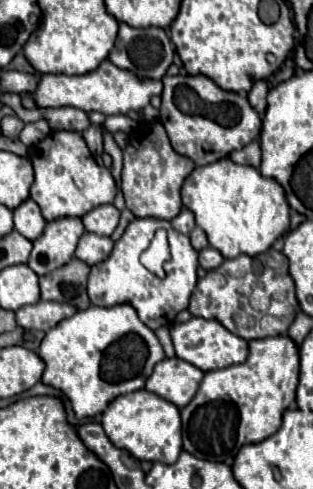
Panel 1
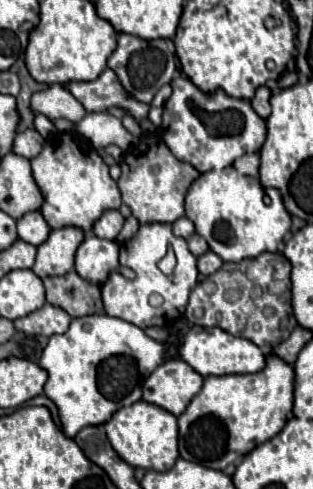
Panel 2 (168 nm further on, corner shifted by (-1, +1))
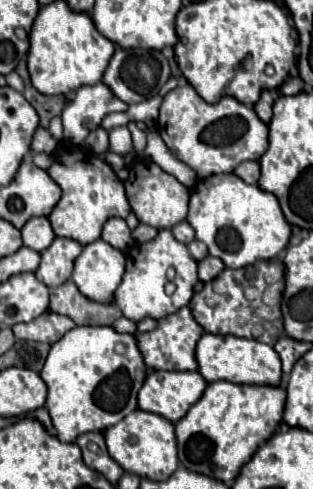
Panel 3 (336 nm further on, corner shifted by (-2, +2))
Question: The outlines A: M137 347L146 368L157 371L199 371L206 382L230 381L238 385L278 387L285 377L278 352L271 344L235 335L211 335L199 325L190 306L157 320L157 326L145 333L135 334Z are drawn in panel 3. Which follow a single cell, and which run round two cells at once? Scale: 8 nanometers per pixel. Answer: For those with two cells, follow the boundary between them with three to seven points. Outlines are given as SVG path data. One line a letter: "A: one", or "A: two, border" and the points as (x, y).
A: two, border (204, 332), (199, 337), (194, 351), (199, 370)

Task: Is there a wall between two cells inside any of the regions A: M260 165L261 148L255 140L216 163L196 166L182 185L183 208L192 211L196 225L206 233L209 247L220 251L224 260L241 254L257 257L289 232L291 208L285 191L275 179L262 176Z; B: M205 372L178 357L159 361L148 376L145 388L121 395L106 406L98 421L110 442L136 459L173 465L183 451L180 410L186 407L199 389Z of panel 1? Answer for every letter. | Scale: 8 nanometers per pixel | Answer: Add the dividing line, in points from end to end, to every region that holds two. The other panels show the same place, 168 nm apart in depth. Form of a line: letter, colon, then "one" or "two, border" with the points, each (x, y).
A: two, border (228, 158), (237, 164), (249, 165), (258, 169)
B: two, border (144, 388), (165, 398), (179, 410)

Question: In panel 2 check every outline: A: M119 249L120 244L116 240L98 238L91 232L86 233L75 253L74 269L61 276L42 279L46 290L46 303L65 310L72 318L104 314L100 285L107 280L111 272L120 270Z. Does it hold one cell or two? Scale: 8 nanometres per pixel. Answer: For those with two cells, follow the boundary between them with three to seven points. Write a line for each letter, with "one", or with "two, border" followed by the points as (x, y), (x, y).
A: two, border (73, 269), (82, 277), (99, 285)

